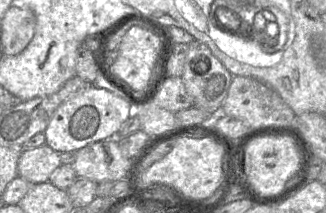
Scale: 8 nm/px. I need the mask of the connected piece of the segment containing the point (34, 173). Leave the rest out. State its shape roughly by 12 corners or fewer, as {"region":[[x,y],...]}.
{"region":[[46,143],[22,149],[18,176],[31,184],[49,181],[61,165]]}

